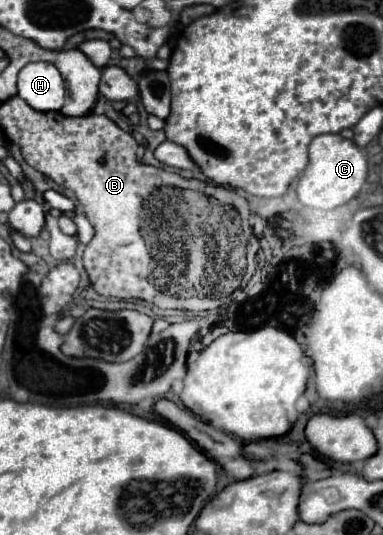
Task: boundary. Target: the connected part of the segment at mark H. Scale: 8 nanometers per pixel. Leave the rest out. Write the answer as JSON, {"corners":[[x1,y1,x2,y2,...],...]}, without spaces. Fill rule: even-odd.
{"corners":[[31,62,23,66,17,88,17,94,37,112,61,110,67,96,59,70,47,62]]}

